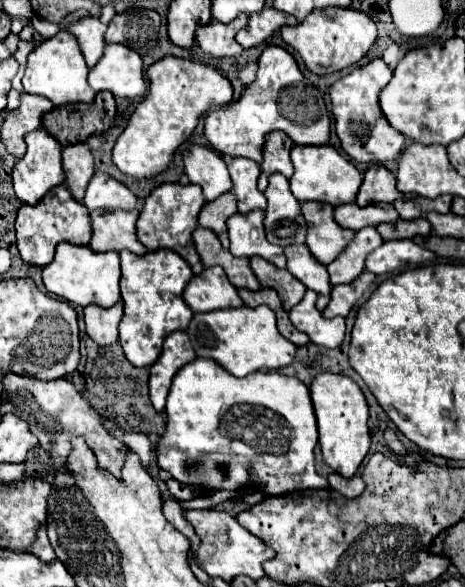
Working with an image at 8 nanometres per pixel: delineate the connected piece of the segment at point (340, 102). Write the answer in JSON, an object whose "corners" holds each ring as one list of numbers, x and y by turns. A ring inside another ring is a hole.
{"corners":[[373,59,329,87,335,131,341,141,341,149,359,163,385,163,401,155,405,137,397,129,391,129,389,121,383,117,383,111,379,107,379,93,391,77,393,71,389,69,389,65,383,59]]}

